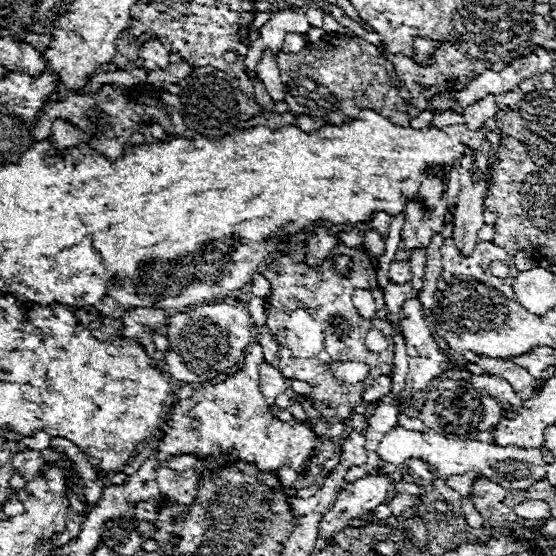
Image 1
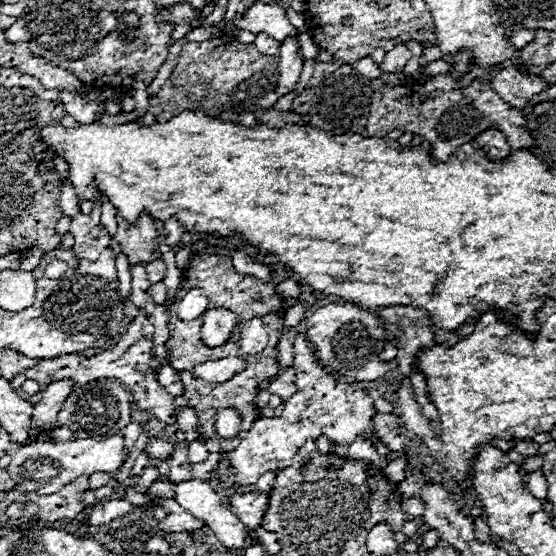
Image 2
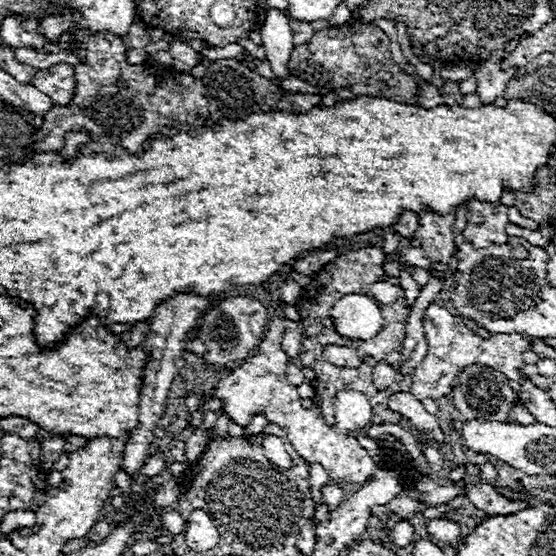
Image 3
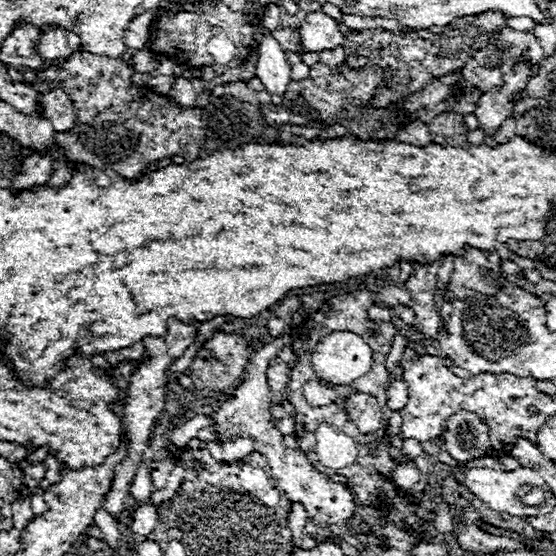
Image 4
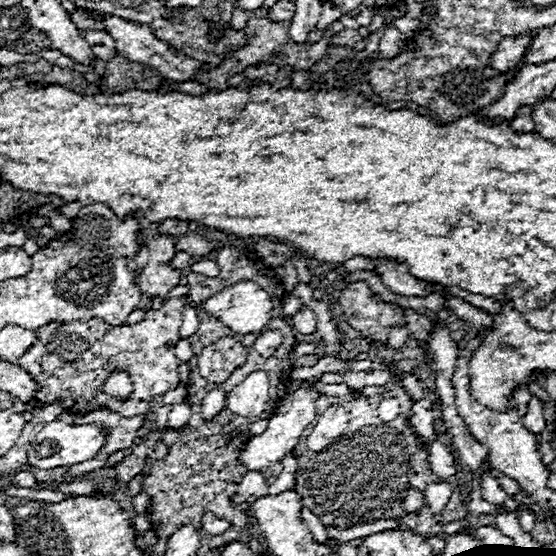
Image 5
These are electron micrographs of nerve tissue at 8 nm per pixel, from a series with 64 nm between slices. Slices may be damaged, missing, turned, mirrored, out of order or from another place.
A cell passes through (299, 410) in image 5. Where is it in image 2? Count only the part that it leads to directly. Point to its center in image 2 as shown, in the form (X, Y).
(320, 405)

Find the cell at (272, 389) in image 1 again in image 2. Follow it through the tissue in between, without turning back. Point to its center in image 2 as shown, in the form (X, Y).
(283, 386)

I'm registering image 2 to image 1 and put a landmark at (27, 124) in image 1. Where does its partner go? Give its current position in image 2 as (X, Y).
(528, 124)

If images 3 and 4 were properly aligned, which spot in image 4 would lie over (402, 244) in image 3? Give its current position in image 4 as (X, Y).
(392, 283)

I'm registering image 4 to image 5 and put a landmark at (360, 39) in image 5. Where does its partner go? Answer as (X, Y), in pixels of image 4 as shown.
(215, 94)

